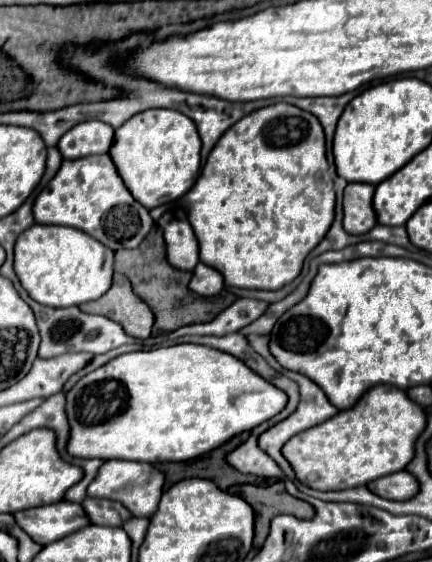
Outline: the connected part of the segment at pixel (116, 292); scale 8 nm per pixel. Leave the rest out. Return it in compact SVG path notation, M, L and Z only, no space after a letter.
M121 273L113 275L113 285L103 297L99 297L97 301L83 303L79 309L83 309L83 313L111 317L113 321L121 323L127 335L135 339L147 339L153 327L151 309L133 293L131 283Z

